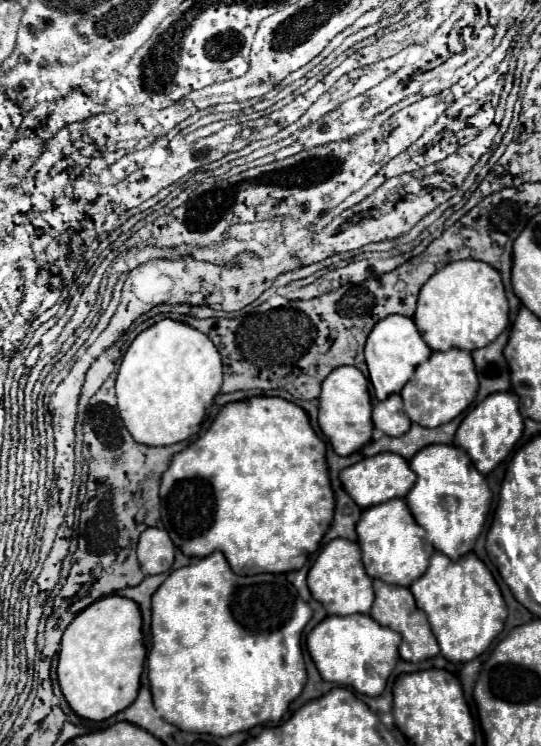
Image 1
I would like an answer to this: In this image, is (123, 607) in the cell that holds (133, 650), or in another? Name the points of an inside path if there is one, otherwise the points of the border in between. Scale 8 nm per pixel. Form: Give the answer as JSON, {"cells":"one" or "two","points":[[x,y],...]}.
{"cells":"one","points":[[117,632]]}

